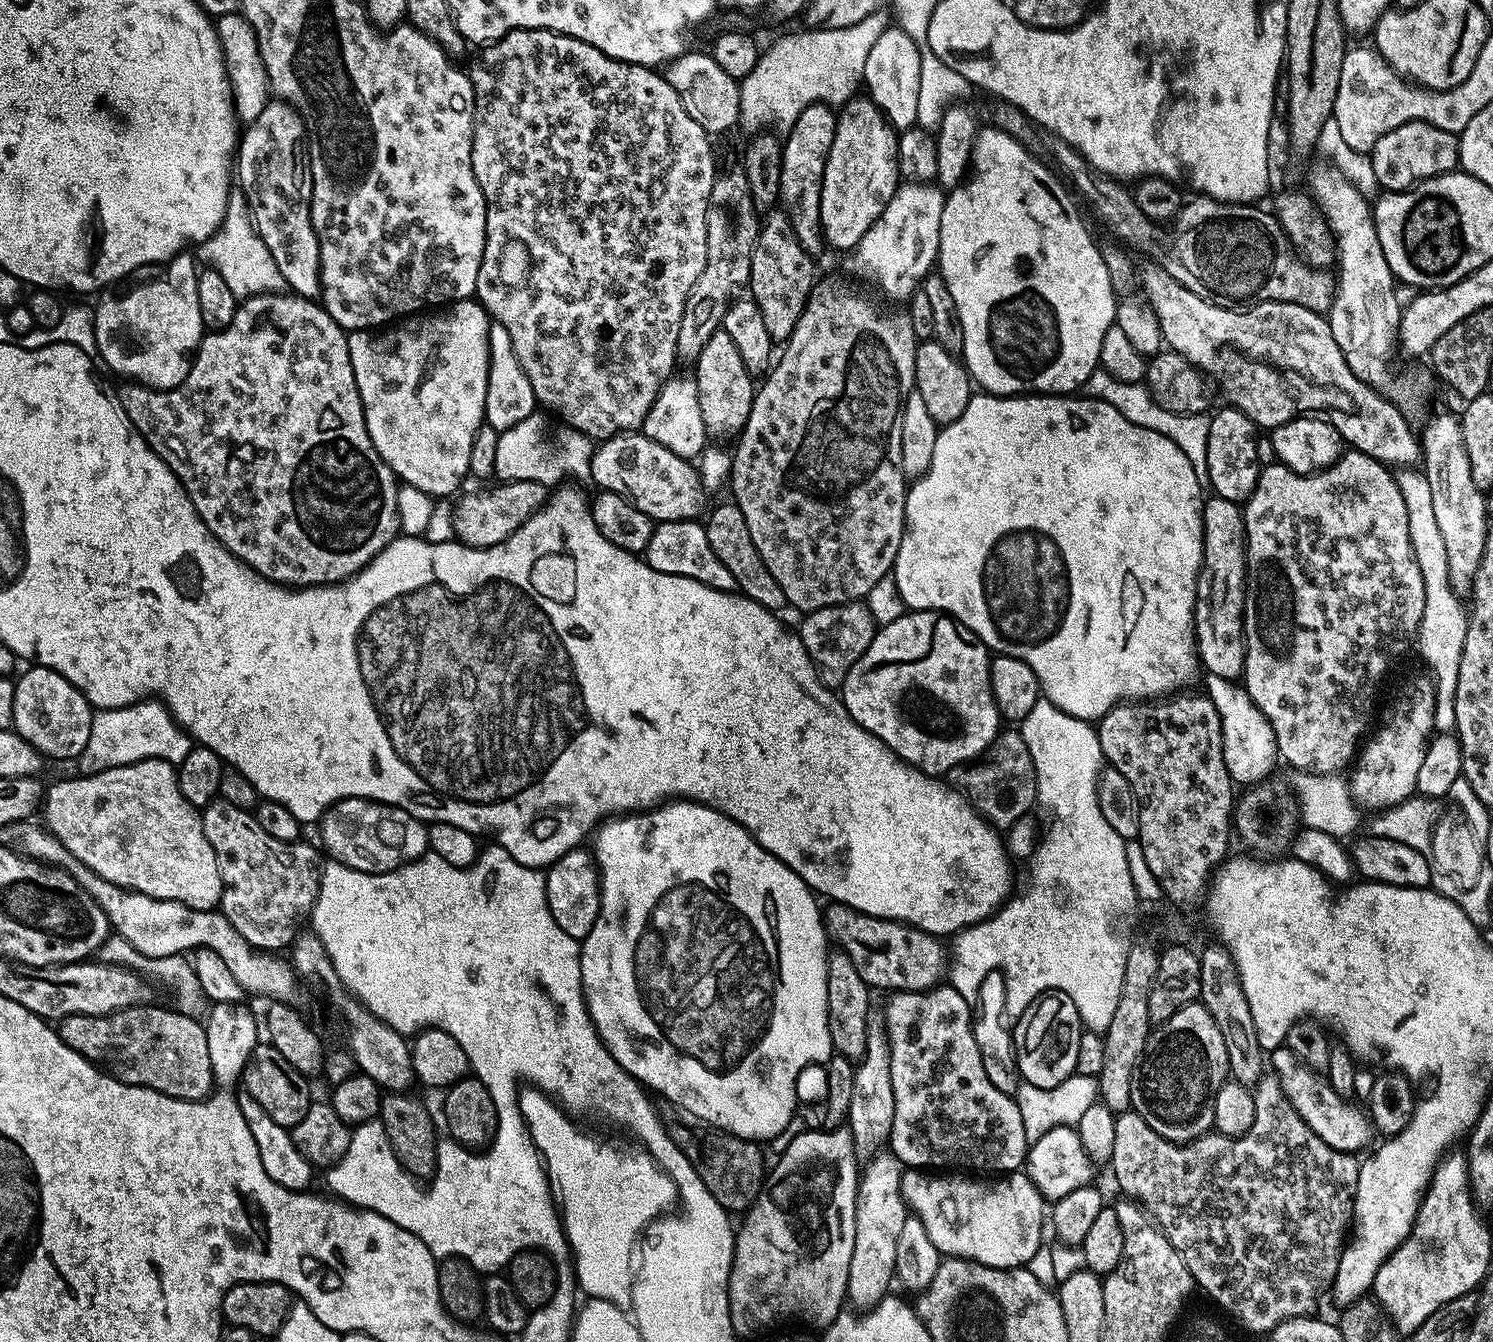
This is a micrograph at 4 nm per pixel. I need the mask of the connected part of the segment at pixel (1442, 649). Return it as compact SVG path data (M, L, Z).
M1400 470L1395 473L1398 490L1406 501L1406 518L1410 521L1410 546L1422 570L1422 586L1426 586L1426 606L1415 639L1420 644L1420 656L1428 663L1430 679L1436 689L1434 702L1434 728L1437 733L1451 733L1456 727L1454 702L1458 690L1458 666L1462 662L1462 642L1466 642L1469 609L1456 595L1450 584L1450 566L1446 564L1446 541L1438 530L1434 514L1434 501L1430 495L1430 482L1418 470Z

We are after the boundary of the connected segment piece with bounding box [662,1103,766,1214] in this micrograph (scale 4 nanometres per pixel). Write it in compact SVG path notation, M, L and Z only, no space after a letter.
M665 1103L662 1108L664 1129L676 1146L694 1166L695 1172L702 1178L710 1194L713 1194L725 1211L735 1214L745 1213L766 1178L766 1164L755 1141L743 1139L741 1136L730 1134L702 1118L698 1114L690 1114L690 1110L682 1110L674 1104Z

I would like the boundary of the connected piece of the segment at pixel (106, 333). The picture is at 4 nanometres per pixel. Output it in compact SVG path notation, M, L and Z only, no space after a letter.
M185 250L180 253L179 256L172 257L171 260L167 261L166 269L168 273L165 274L164 280L152 280L149 284L140 284L137 288L129 290L125 296L108 296L100 305L94 308L95 321L96 321L96 351L99 358L105 360L118 375L124 376L120 378L127 378L129 381L146 384L149 388L177 388L180 383L186 378L186 374L190 374L192 369L192 361L196 355L196 349L199 348L201 340L206 335L206 329L202 322L202 310L198 310L198 260L195 255L190 254L191 251Z

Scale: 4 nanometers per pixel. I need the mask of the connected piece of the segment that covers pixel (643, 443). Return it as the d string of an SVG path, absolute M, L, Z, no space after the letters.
M639 431L621 432L593 451L591 483L605 492L617 492L654 522L699 517L703 493L697 469Z

